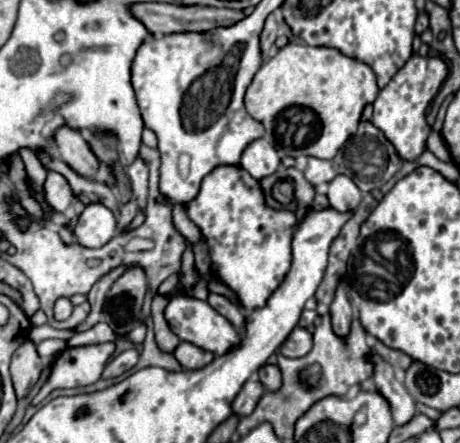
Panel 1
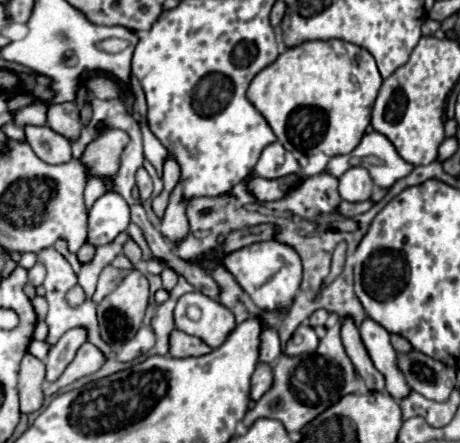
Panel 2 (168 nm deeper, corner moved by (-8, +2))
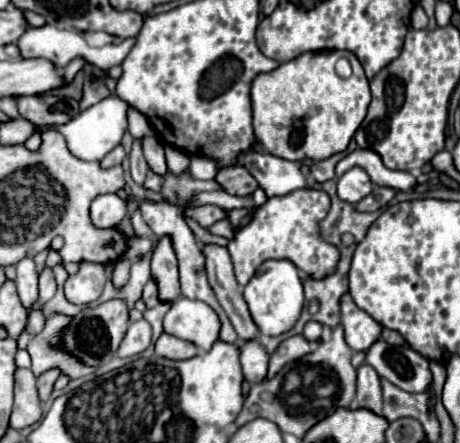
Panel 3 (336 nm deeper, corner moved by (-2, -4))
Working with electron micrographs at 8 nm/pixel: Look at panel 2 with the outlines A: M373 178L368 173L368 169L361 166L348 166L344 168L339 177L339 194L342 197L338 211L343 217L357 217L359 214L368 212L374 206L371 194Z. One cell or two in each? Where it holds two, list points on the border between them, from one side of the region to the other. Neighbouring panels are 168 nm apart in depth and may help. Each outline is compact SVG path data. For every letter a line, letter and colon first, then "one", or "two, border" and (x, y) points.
A: two, border (369, 199), (362, 201), (347, 201), (344, 199), (342, 201)

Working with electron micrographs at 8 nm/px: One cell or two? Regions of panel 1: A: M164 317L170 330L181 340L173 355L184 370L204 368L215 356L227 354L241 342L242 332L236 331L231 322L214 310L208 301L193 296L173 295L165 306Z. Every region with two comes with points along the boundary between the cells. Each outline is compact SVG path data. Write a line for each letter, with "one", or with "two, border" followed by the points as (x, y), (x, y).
A: two, border (181, 341), (189, 341), (211, 351), (215, 355)

